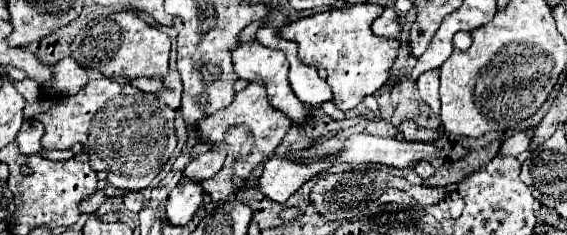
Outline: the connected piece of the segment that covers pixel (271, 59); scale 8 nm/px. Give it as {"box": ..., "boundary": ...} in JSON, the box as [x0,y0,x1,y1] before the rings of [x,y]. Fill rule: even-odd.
{"box":[232,41,312,127],"boundary":[[[258,41],[240,43],[232,51],[232,63],[234,63],[234,71],[236,71],[236,75],[240,79],[262,83],[266,87],[266,91],[268,91],[268,101],[272,103],[272,107],[282,111],[290,121],[294,121],[296,127],[306,127],[308,123],[312,123],[310,109],[306,109],[306,105],[300,103],[298,97],[290,89],[290,83],[288,83],[288,77],[286,77],[288,75],[288,61],[286,61],[286,55],[282,51],[262,47]]]}

